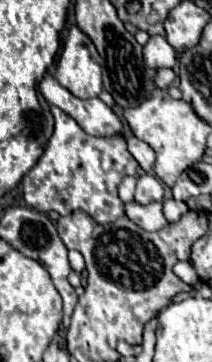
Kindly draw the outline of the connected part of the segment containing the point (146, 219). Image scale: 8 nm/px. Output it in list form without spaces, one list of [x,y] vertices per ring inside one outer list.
[[[126,202],[124,204],[126,216],[136,222],[144,230],[160,230],[166,224],[166,218],[162,214],[162,204],[160,202],[150,202],[150,204],[138,204],[138,202]]]

